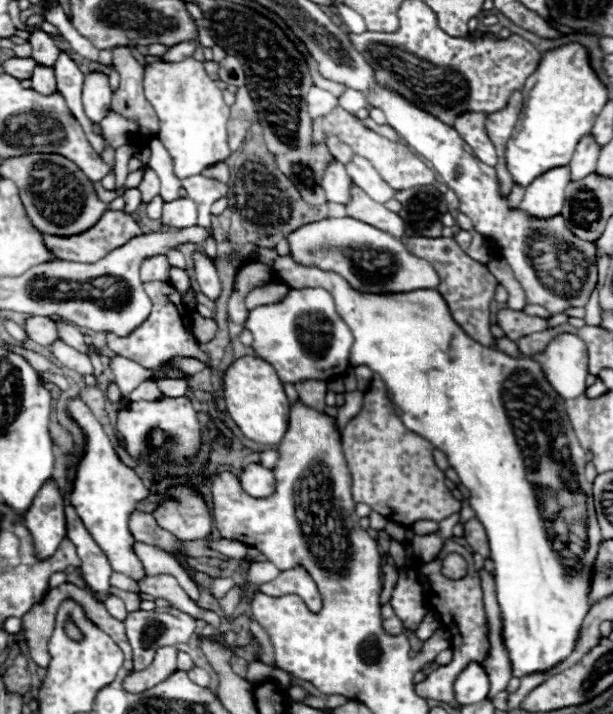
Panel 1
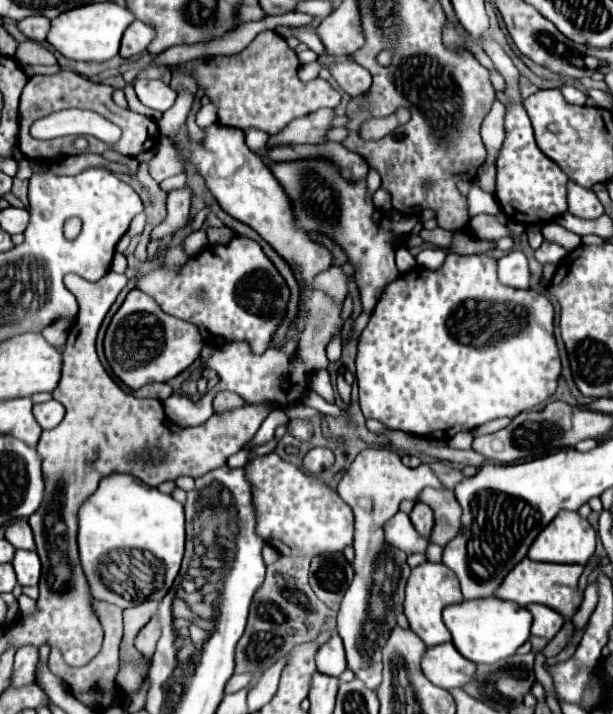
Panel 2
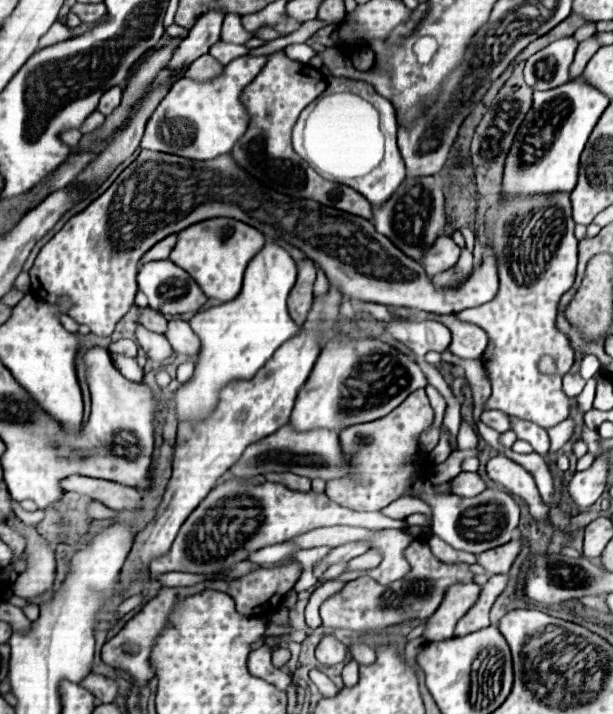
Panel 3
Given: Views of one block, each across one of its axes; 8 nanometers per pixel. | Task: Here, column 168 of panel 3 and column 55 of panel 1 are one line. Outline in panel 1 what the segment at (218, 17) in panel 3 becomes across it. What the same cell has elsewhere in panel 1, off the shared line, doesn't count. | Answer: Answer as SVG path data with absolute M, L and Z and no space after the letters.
M66 52L58 54L58 60L54 62L54 74L56 74L58 92L62 92L62 96L66 98L66 104L70 106L72 114L78 118L82 128L88 132L90 130L90 120L86 118L84 106L82 106L84 74L80 72L78 64Z

